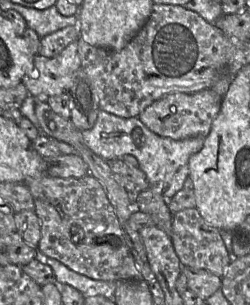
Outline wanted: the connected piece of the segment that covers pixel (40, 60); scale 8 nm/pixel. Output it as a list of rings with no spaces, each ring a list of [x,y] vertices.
[[[77,41],[69,44],[59,55],[47,58],[35,55],[34,69],[22,78],[22,84],[27,88],[32,96],[45,94],[48,96],[58,96],[66,93],[72,85],[73,75],[80,68],[80,58],[78,55]]]

